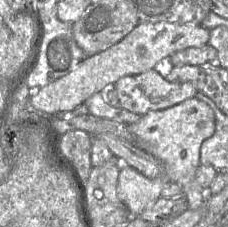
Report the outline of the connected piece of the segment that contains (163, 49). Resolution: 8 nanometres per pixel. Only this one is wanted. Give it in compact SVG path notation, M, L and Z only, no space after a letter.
M139 22L122 40L108 49L86 56L68 74L50 82L40 89L30 89L30 103L38 111L48 115L70 114L76 107L108 84L115 84L121 77L136 75L160 68L175 52L208 43L210 30L201 24L171 22Z

